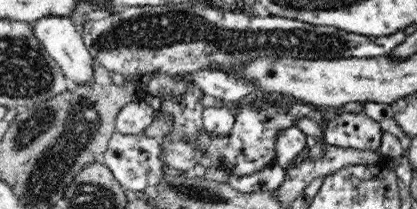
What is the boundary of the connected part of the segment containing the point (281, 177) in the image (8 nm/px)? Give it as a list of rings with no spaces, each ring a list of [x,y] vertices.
[[[274,162],[247,176],[229,174],[228,183],[242,193],[273,192],[286,179],[285,170]]]

